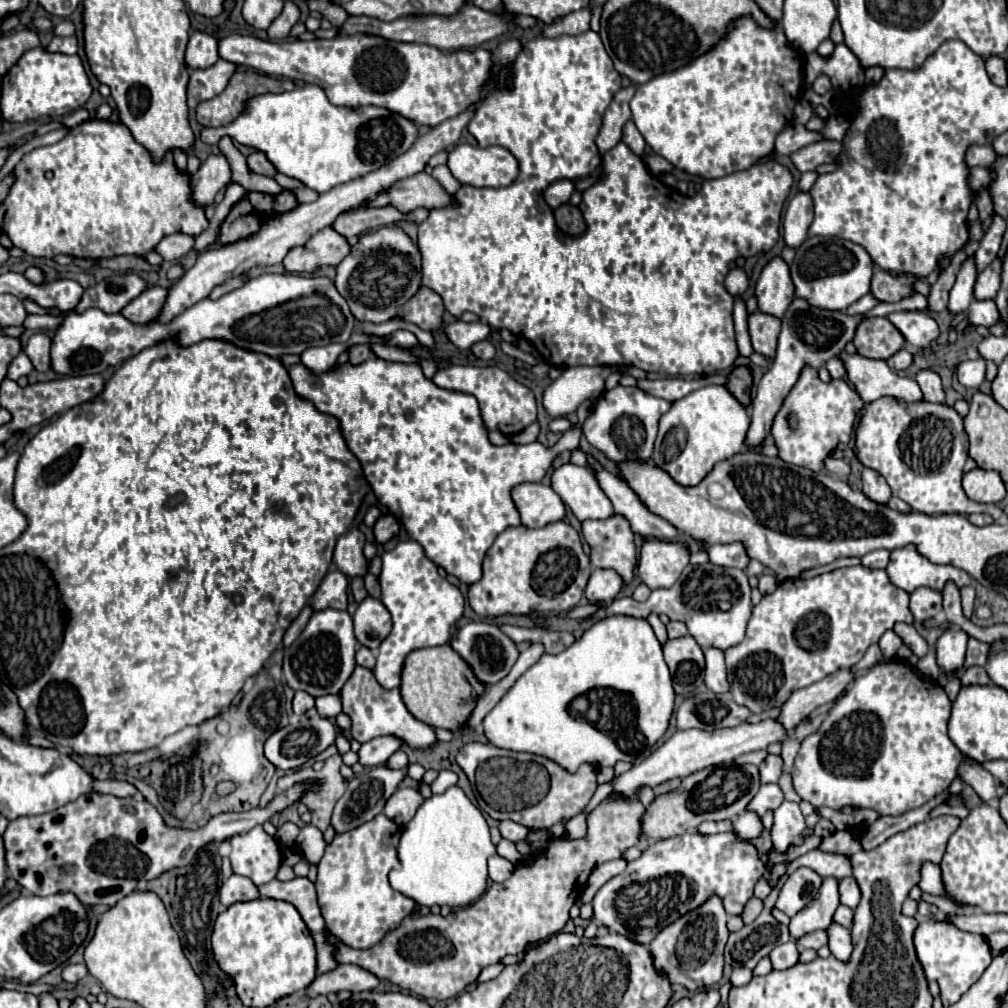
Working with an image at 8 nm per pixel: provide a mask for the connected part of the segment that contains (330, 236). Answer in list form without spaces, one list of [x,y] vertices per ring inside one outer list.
[[[323,228],[305,246],[293,248],[283,264],[289,272],[315,272],[319,266],[337,266],[349,254],[347,240],[333,228]]]

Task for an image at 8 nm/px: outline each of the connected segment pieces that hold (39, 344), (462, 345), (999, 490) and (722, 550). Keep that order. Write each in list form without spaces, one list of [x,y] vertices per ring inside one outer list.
[[[37,332],[37,334],[33,334],[29,338],[29,342],[27,342],[23,352],[29,356],[29,360],[33,362],[35,370],[45,372],[45,370],[49,370],[49,362],[51,362],[49,348],[51,348],[51,338],[45,332]]]
[[[457,320],[453,324],[449,324],[445,328],[449,340],[459,348],[459,350],[467,350],[471,348],[475,342],[481,342],[481,340],[487,340],[489,338],[493,327],[477,320],[477,322],[463,322],[463,320]]]
[[[975,468],[963,476],[963,490],[975,502],[997,504],[1005,498],[1005,486],[997,472]]]
[[[713,544],[709,546],[709,560],[715,566],[733,566],[733,568],[745,568],[749,562],[749,556],[741,544]]]

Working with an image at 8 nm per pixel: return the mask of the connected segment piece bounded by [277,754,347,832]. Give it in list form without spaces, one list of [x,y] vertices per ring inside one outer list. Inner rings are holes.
[[[335,754],[323,764],[323,768],[319,772],[313,768],[301,768],[301,770],[281,776],[277,782],[281,792],[289,790],[297,782],[317,782],[315,790],[307,792],[303,804],[309,808],[309,812],[313,816],[311,824],[317,826],[321,832],[325,832],[329,828],[335,802],[343,796],[343,792],[347,788],[345,780],[339,774],[339,766],[341,766],[341,756]]]

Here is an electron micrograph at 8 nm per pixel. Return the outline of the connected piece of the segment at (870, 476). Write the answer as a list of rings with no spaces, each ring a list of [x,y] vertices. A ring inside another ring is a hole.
[[[863,468],[863,492],[877,504],[887,504],[887,500],[891,498],[891,488],[887,486],[885,478],[881,474],[875,474],[875,470],[871,468]]]

